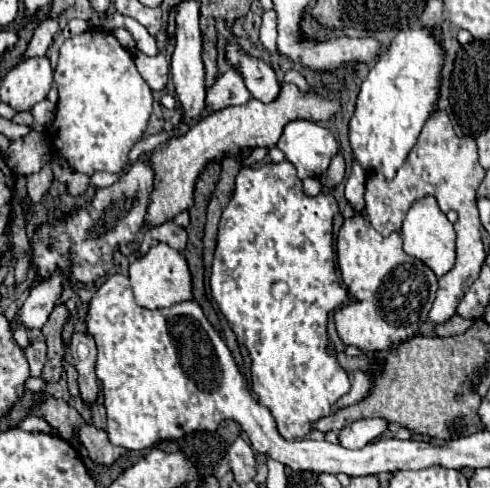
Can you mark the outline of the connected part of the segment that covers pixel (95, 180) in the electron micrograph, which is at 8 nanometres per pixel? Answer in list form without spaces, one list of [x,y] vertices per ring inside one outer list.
[[[127,165],[121,173],[117,173],[117,175],[113,175],[113,173],[105,173],[105,171],[99,171],[99,173],[95,173],[95,175],[89,177],[89,179],[91,179],[91,185],[95,185],[95,187],[109,187],[109,185],[113,185],[123,173],[127,173],[127,169],[129,169],[129,165]]]

